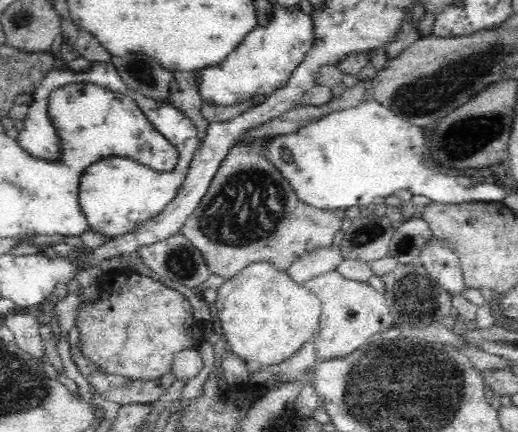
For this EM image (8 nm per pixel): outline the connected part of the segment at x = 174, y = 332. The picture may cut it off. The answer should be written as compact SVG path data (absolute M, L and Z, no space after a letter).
M129 269L103 273L98 283L100 298L82 300L76 327L80 332L78 344L83 356L99 366L99 371L135 380L156 380L172 372L175 354L197 346L198 342L193 338L193 323L196 321L193 306L181 292Z

